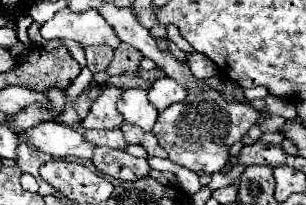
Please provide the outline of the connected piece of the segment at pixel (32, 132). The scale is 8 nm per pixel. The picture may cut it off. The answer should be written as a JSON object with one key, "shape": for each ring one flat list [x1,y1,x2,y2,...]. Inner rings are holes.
{"shape":[[41,122,27,128,25,142,53,158,91,158,95,146,83,140,83,134,63,122]]}

